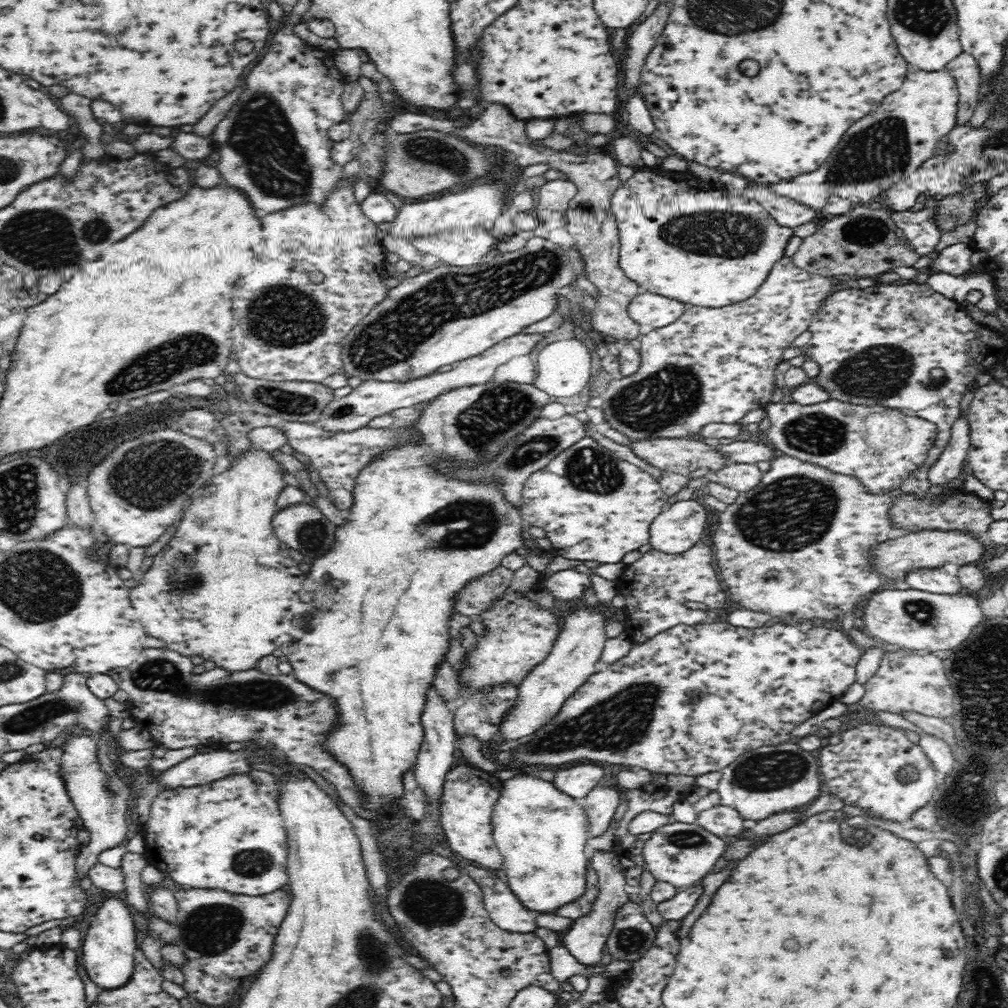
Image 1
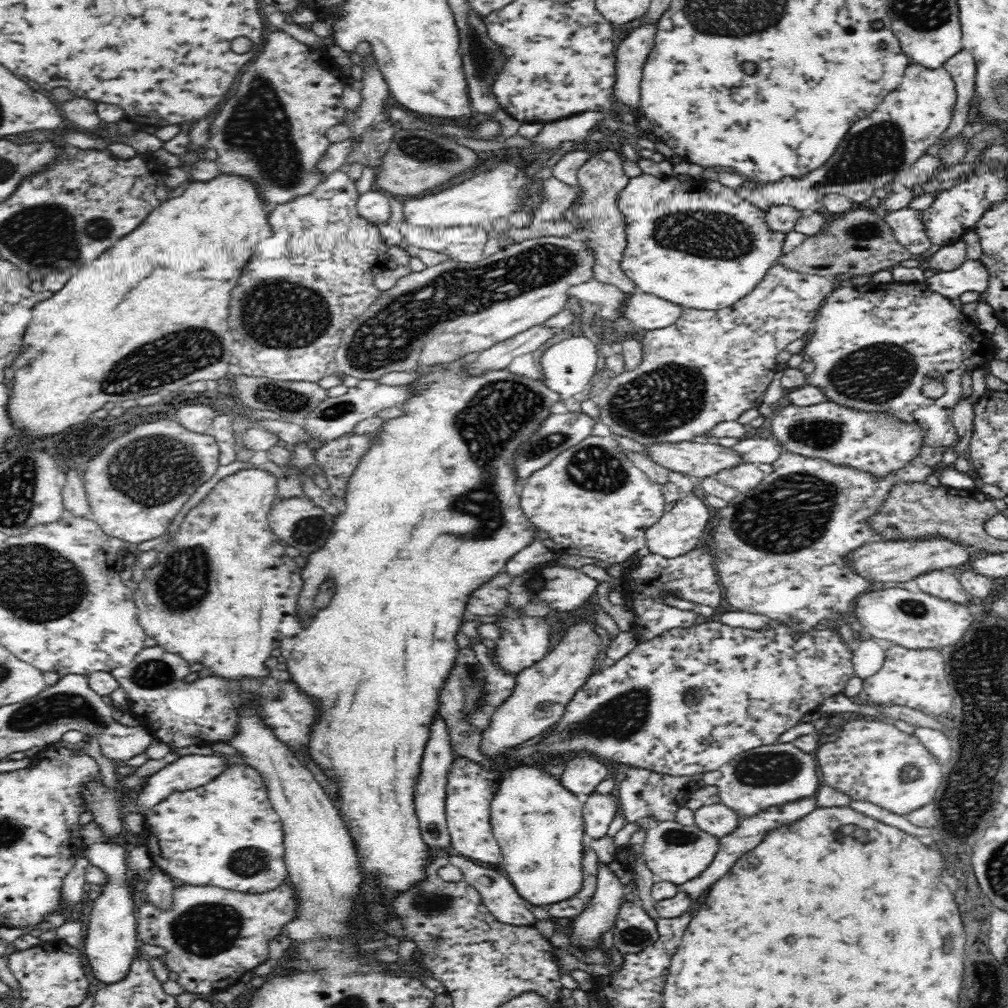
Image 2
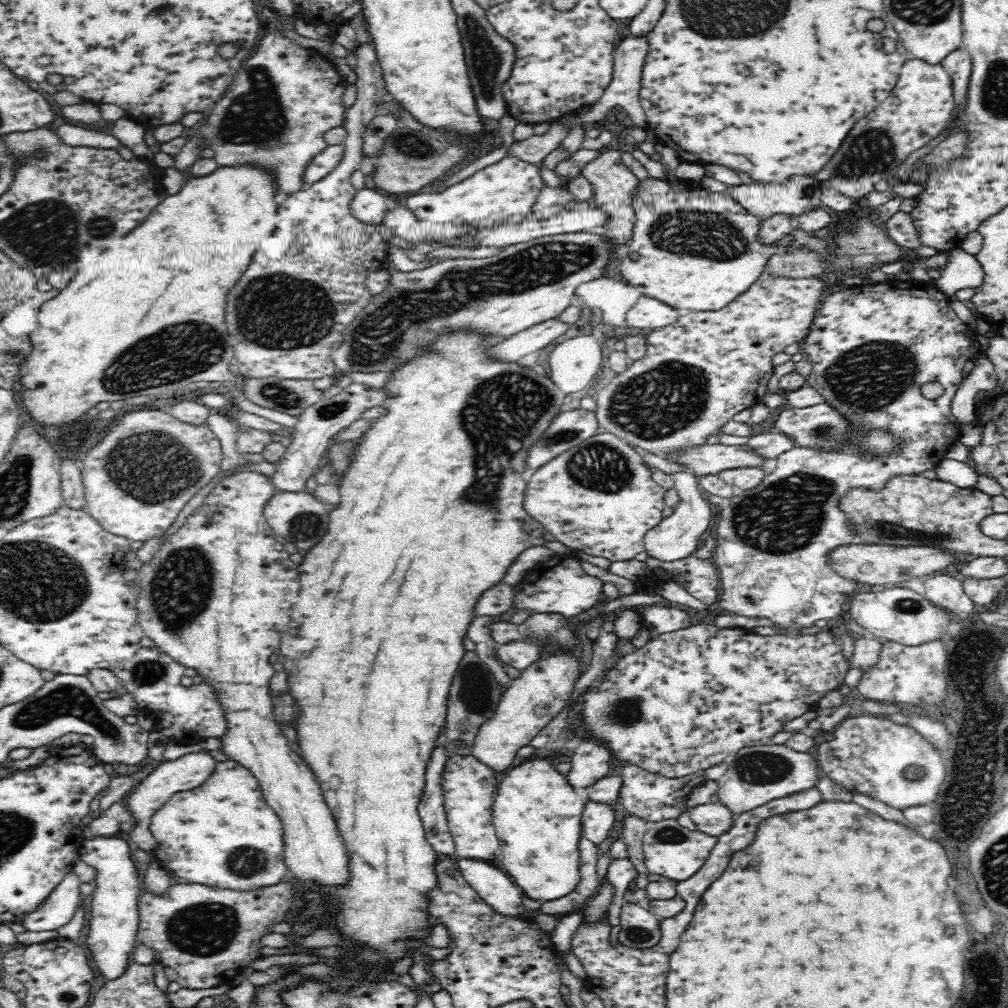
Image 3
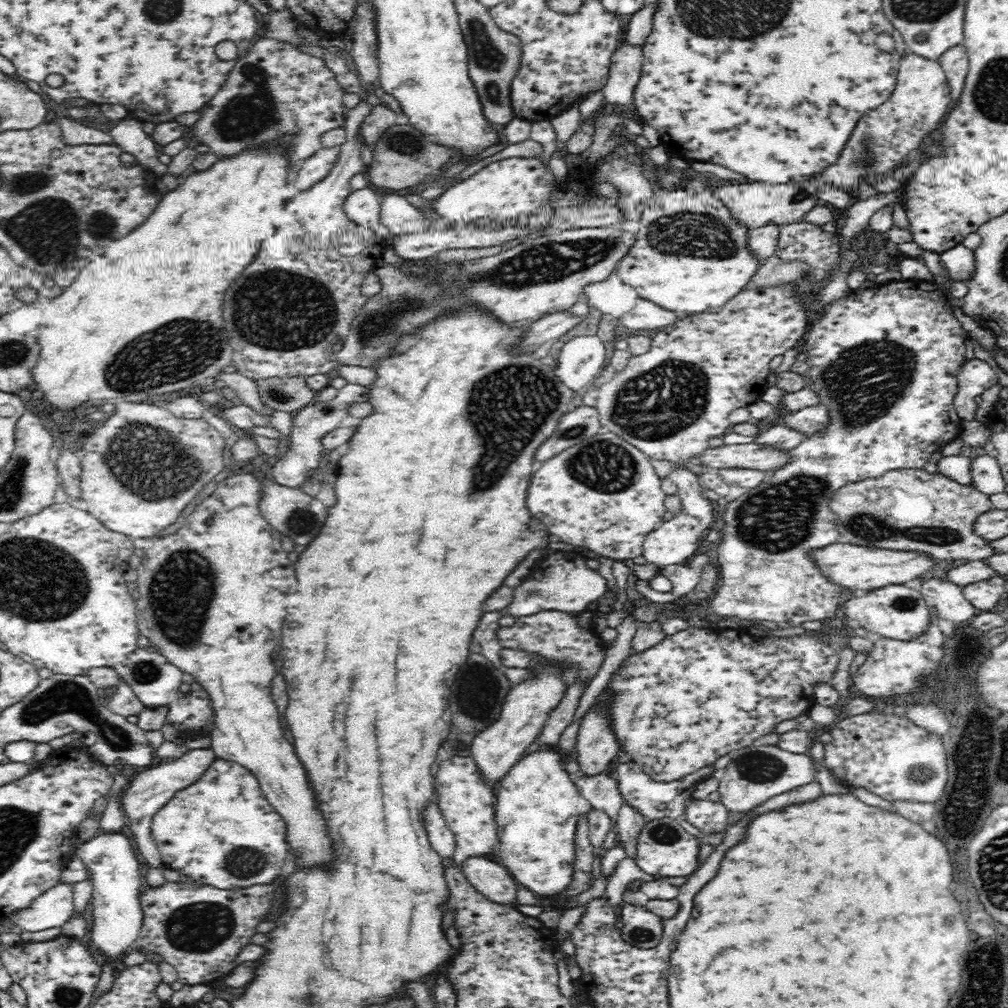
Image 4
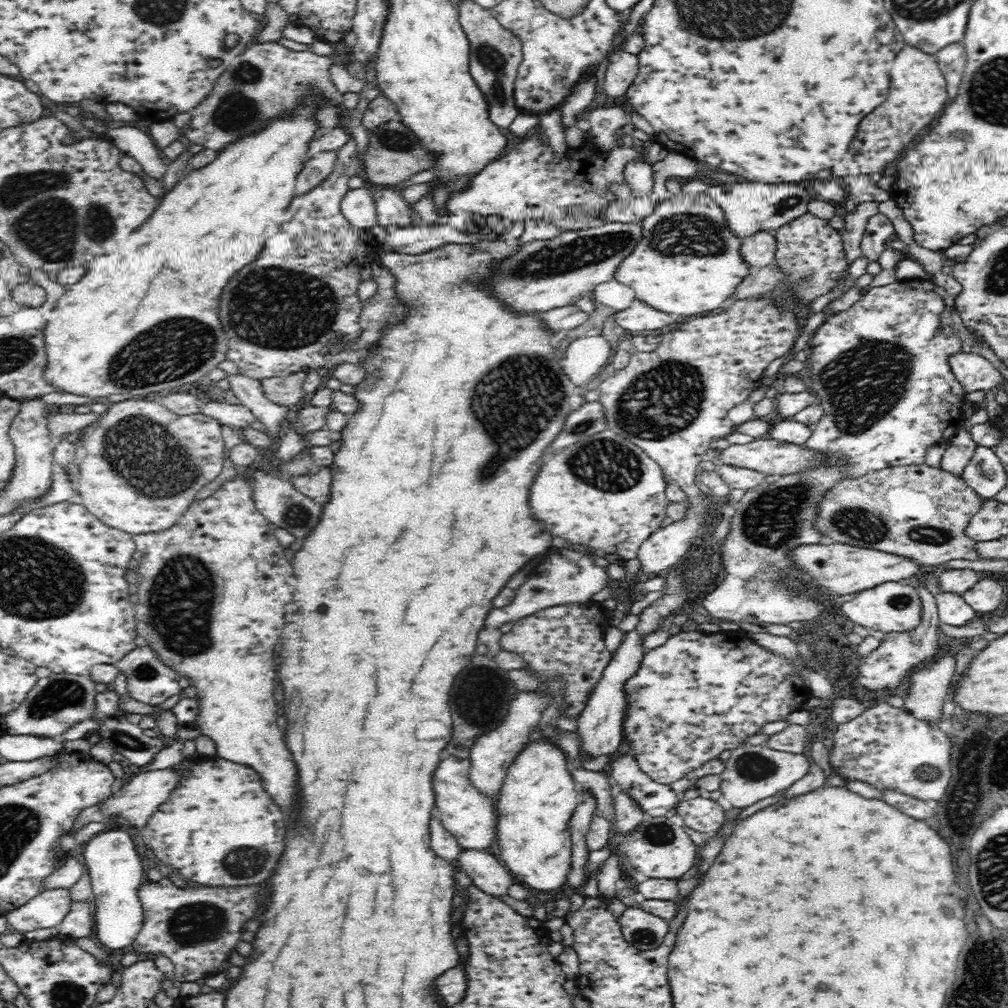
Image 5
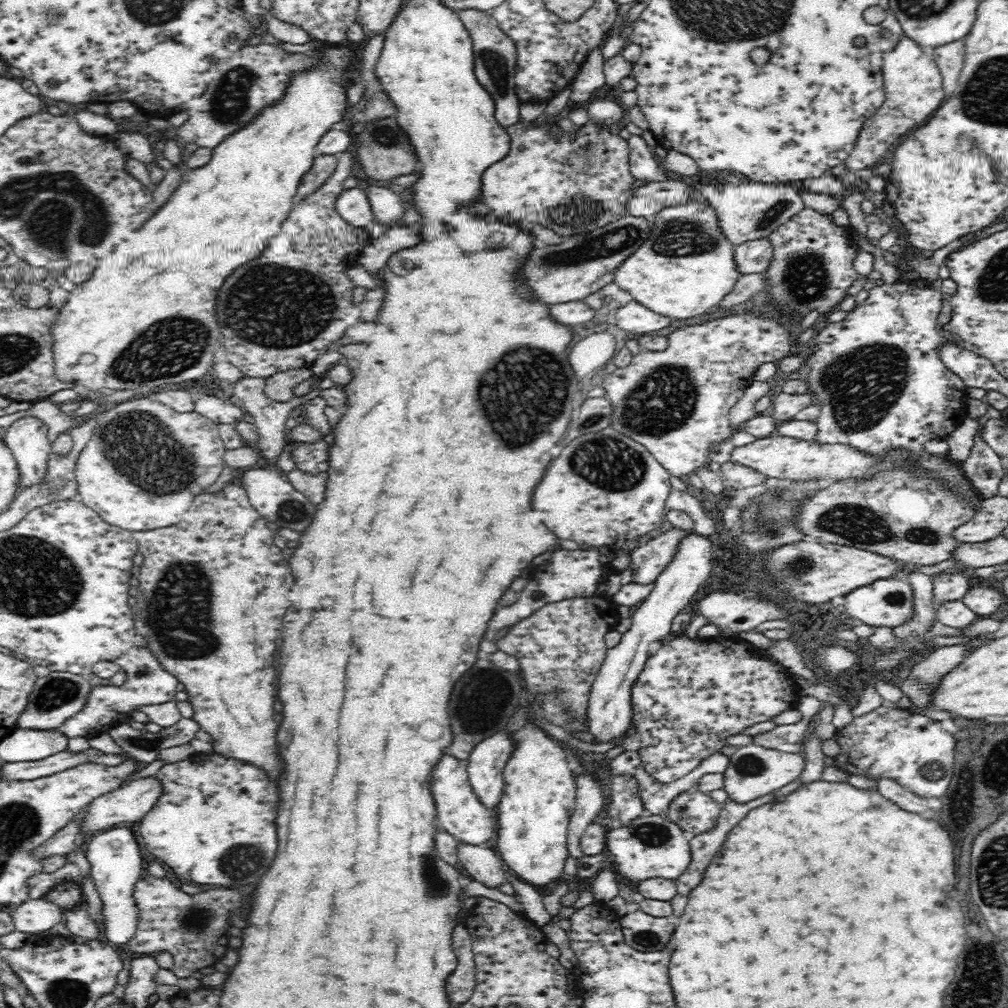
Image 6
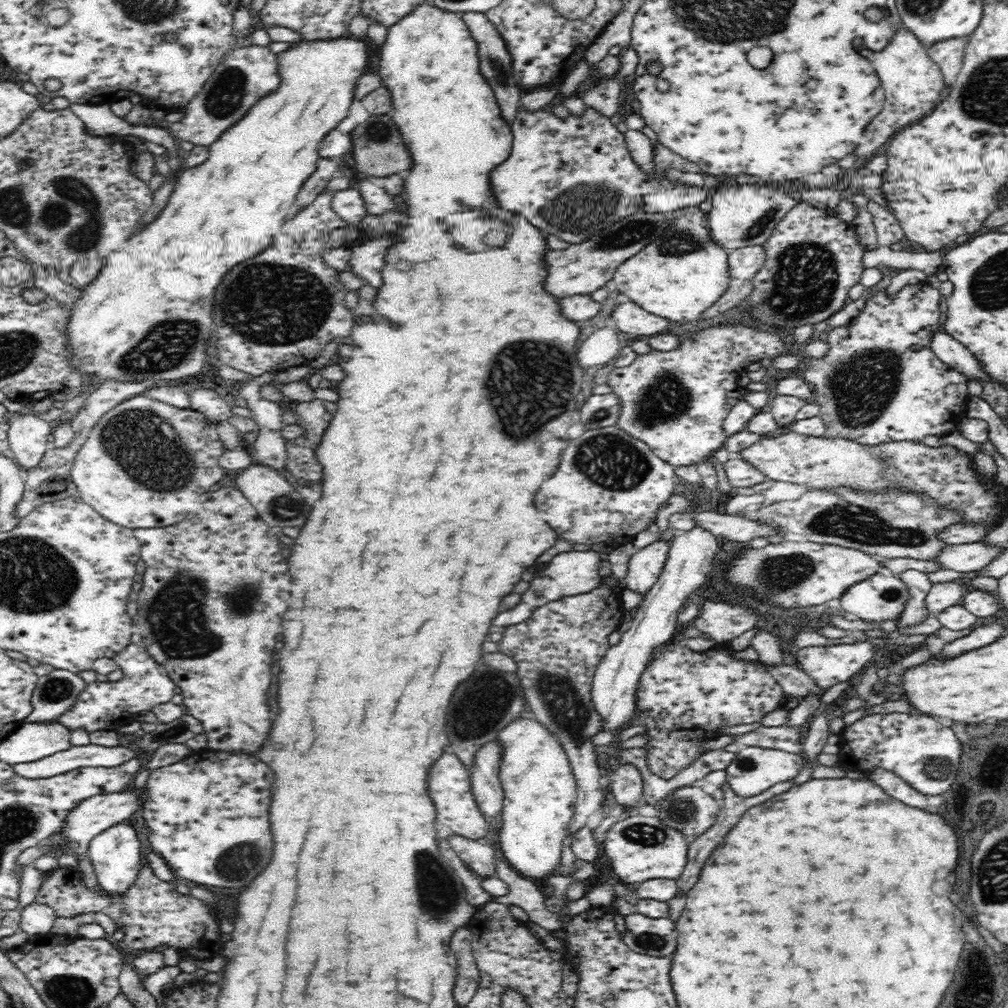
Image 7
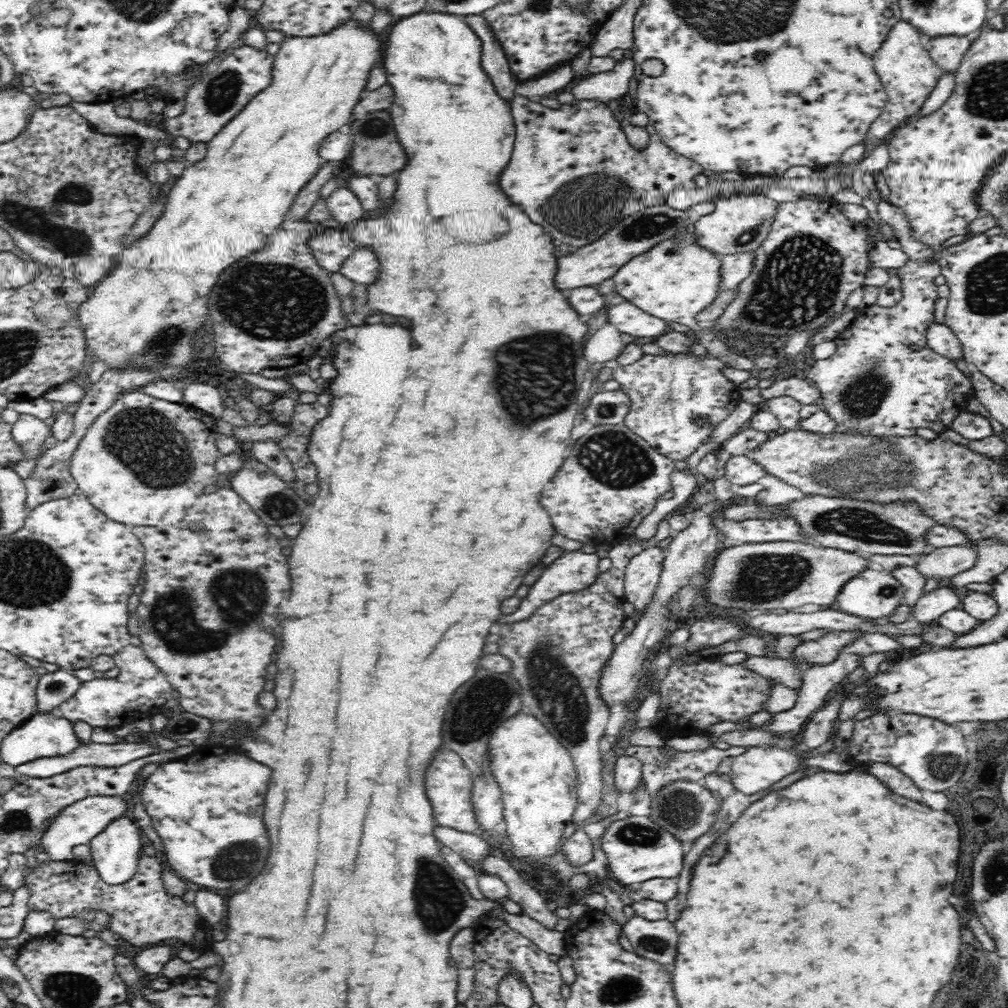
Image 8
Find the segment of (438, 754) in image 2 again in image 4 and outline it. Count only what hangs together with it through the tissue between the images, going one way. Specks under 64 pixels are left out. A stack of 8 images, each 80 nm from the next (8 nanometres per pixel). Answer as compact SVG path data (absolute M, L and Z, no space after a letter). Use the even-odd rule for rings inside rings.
M435 798L428 803L423 817L431 848L442 858L453 858L456 852L455 834L446 825Z

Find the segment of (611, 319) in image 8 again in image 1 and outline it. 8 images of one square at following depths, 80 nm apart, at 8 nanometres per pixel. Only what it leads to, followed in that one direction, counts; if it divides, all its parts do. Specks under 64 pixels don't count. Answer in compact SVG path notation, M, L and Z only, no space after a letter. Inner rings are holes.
M642 291L630 301L628 314L639 325L662 328L678 320L684 314L685 308L686 304L678 300Z

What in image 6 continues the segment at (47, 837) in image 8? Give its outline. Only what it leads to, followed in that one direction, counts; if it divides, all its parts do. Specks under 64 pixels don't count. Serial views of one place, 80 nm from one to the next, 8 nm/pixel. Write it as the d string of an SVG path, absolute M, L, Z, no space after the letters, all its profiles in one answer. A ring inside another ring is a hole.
M156 777L142 778L133 780L128 784L122 785L120 788L107 792L105 795L96 796L92 802L88 802L82 810L78 821L78 834L84 838L84 844L92 838L96 833L102 830L110 829L112 826L119 826L125 822L138 822L144 818L144 814L156 804L156 800L162 794L162 785L158 783Z

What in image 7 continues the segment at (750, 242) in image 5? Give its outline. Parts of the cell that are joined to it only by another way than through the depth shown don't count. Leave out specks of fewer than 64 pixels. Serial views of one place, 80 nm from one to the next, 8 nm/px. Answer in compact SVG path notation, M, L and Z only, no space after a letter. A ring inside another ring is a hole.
M762 245L747 246L728 252L728 275L733 283L750 281L764 264Z

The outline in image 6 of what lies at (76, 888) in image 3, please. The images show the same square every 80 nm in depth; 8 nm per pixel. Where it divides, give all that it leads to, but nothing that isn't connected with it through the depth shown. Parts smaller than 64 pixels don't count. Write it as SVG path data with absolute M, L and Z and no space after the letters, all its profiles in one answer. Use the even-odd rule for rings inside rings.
M28 899L22 905L18 905L12 913L12 919L20 932L25 932L29 936L43 934L58 921L63 920L63 910L50 902L45 902L44 899Z

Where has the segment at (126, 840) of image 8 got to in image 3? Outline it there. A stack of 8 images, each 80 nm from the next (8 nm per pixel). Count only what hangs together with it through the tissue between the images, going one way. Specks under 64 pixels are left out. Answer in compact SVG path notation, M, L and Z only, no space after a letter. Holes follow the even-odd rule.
M98 836L84 839L79 849L79 860L96 872L96 888L91 904L92 920L86 942L100 972L107 979L115 980L128 968L133 951L138 945L140 875L128 842L120 837Z

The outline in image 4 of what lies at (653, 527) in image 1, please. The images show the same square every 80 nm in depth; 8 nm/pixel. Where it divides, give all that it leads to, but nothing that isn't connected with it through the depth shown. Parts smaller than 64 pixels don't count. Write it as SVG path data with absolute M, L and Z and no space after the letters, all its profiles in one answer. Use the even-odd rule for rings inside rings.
M791 283L774 285L773 287L756 287L753 289L743 289L734 298L730 299L723 307L716 311L701 312L690 315L685 319L676 321L673 325L668 325L662 331L659 331L653 336L653 343L651 344L650 350L648 352L642 353L640 355L632 355L629 362L622 370L618 371L618 374L612 378L609 382L606 382L598 388L598 394L595 398L598 401L596 404L596 409L598 409L600 415L600 423L602 427L606 427L609 432L620 436L626 442L633 444L636 448L639 448L644 454L648 455L649 458L656 460L668 460L672 462L675 467L668 475L668 479L675 482L678 485L678 496L681 502L681 510L674 517L660 524L652 532L646 535L643 540L642 554L646 560L646 563L653 564L657 566L660 570L662 567L682 564L687 558L691 558L692 554L699 550L699 542L705 537L705 531L710 524L712 524L712 511L711 502L702 496L702 485L700 475L692 472L688 468L688 463L691 461L697 461L698 457L708 448L707 444L711 439L720 438L724 434L731 430L732 424L728 420L728 414L736 408L746 407L757 400L760 400L762 392L767 389L768 385L772 383L773 377L770 371L770 362L774 356L779 354L786 354L790 348L796 346L796 342L803 338L807 333L807 329L810 328L810 322L808 320L808 312L804 310L802 305L802 298L800 294L796 294L796 290L792 287Z

